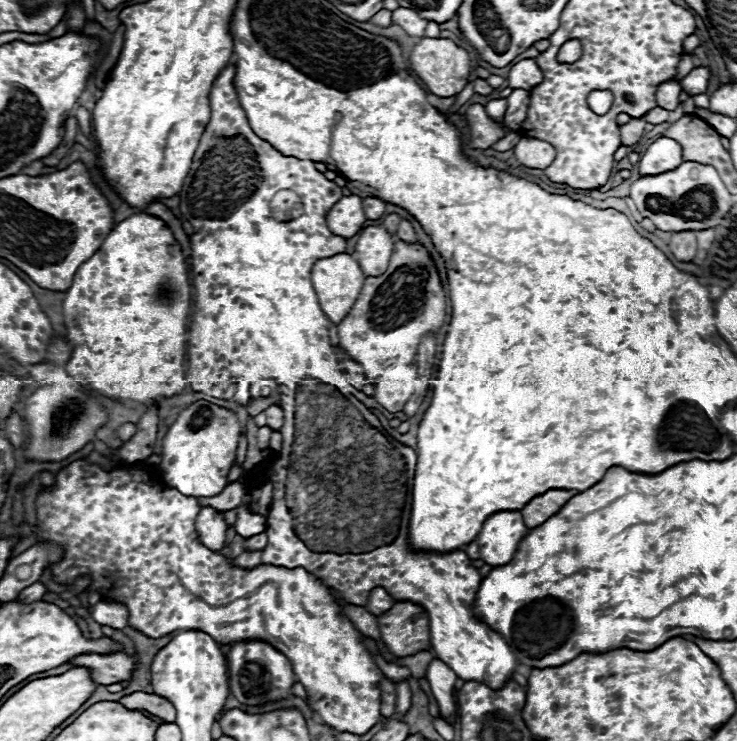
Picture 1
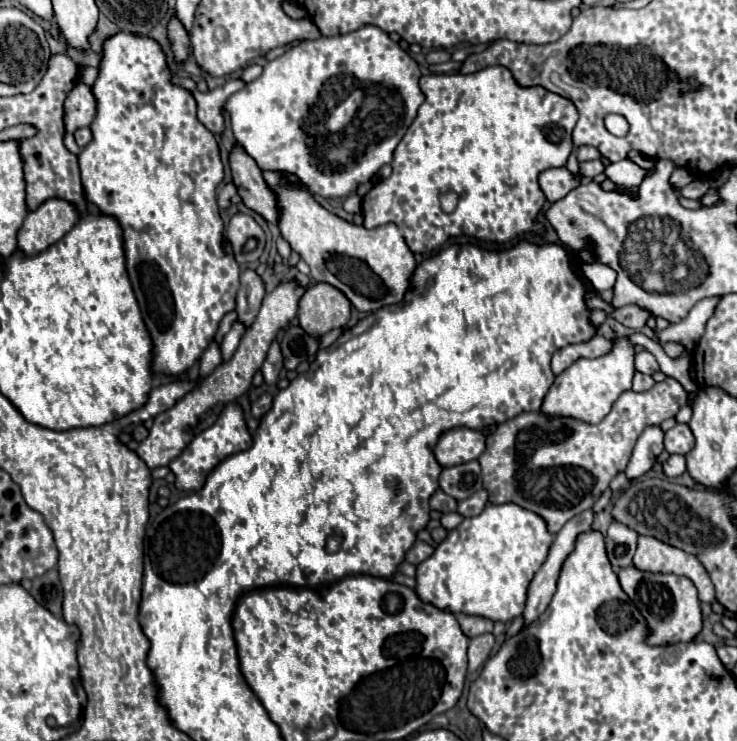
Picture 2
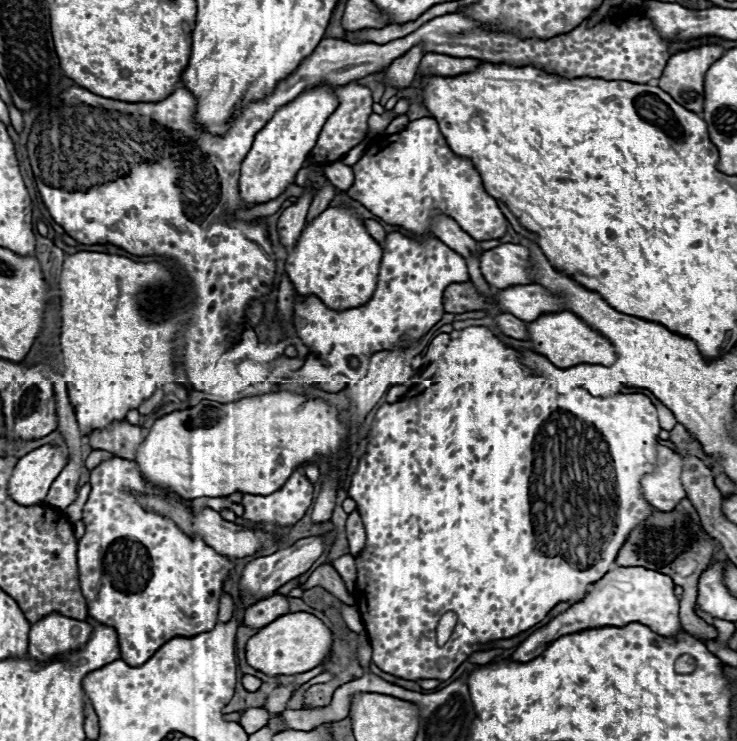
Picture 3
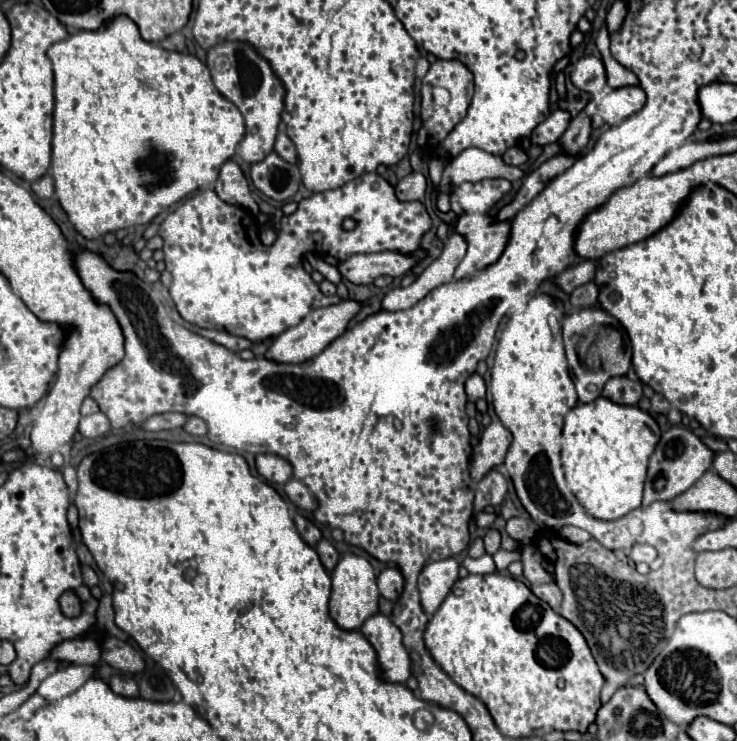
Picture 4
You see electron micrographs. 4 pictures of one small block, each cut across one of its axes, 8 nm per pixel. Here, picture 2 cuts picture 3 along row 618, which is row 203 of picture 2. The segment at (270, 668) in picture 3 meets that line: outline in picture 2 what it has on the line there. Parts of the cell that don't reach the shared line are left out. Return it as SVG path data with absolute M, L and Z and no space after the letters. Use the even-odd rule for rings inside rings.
M264 170L262 176L268 188L276 194L278 228L282 238L310 266L310 276L316 282L328 282L342 290L360 312L376 312L382 306L402 302L410 288L416 260L396 224L368 230L346 222L320 206L314 194L294 174Z

